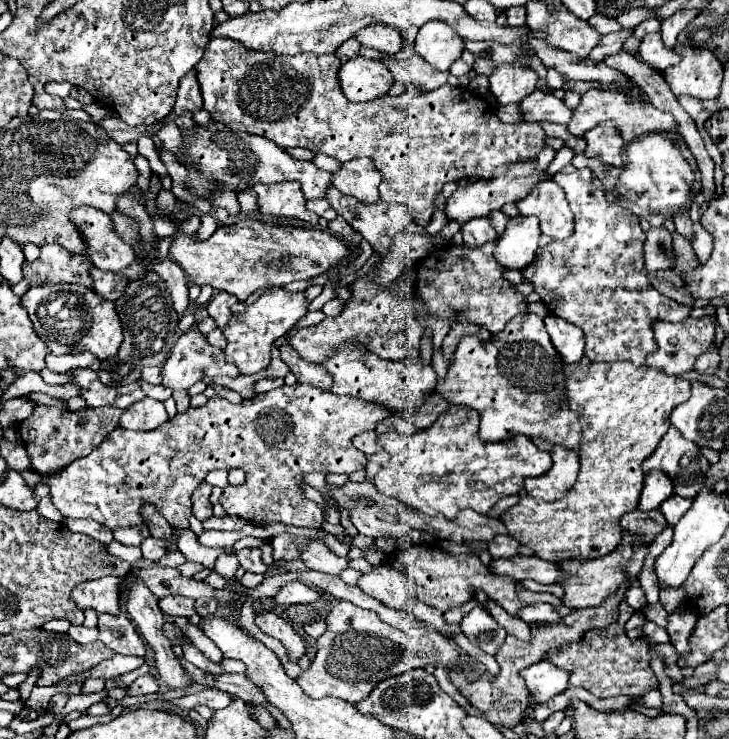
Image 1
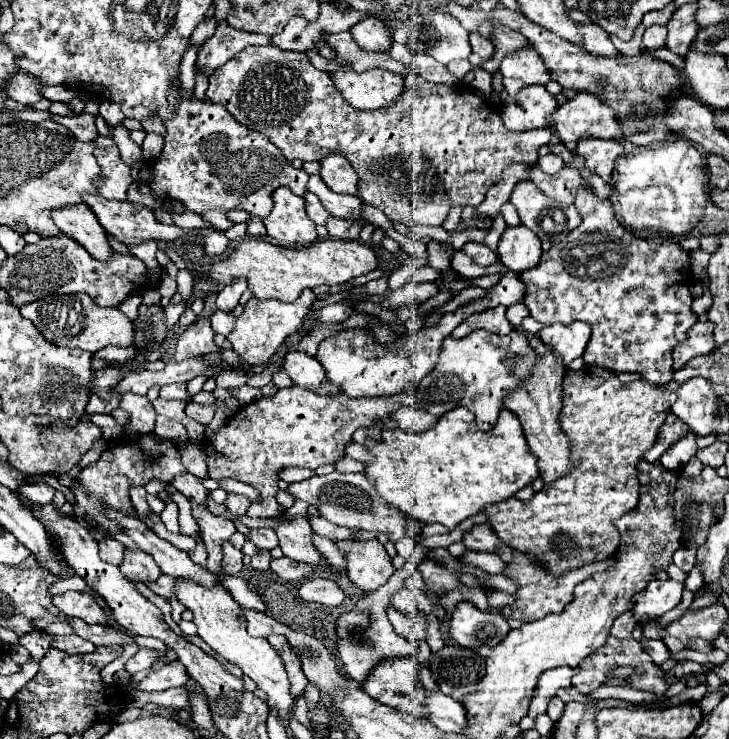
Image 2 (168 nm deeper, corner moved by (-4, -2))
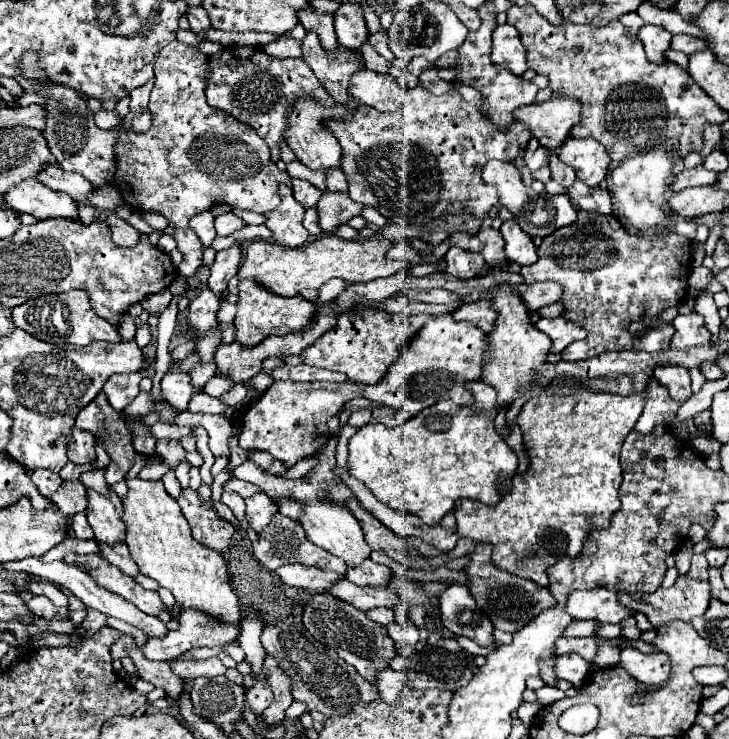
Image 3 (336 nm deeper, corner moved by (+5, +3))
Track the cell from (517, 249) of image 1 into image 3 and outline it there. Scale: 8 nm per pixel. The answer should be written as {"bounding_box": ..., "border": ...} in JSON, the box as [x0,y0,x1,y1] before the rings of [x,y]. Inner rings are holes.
{"bounding_box":[500,219,538,265],"border":[[[514,219],[504,221],[500,227],[500,233],[506,241],[506,255],[512,263],[532,265],[538,261],[538,253],[532,243],[532,237],[528,233],[524,233]]]}

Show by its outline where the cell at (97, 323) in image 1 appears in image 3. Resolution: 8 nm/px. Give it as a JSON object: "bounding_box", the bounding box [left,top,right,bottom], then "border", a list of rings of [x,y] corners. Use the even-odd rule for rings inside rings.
{"bounding_box":[12,289,120,347],"border":[[[72,289],[66,293],[54,293],[50,297],[26,301],[26,305],[12,309],[12,317],[16,327],[24,329],[36,339],[54,343],[58,347],[84,347],[92,341],[110,341],[110,343],[120,341],[118,329],[114,329],[114,325],[110,325],[108,321],[102,321],[102,317],[94,313],[88,295],[82,289]]]}

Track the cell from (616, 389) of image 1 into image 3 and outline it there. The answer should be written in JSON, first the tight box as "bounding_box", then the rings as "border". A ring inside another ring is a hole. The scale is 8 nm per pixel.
{"bounding_box":[454,383,644,587],"border":[[[560,383],[552,387],[551,391],[542,393],[536,397],[528,399],[520,409],[518,417],[514,419],[514,423],[520,427],[522,431],[522,439],[524,439],[524,447],[528,451],[528,469],[522,473],[522,475],[514,475],[510,479],[510,489],[502,489],[502,499],[488,507],[488,505],[482,505],[482,503],[476,503],[476,501],[458,501],[456,507],[454,507],[454,515],[456,515],[456,527],[458,527],[458,535],[460,537],[466,537],[466,539],[472,539],[476,543],[490,543],[494,547],[492,551],[492,563],[502,569],[502,571],[508,571],[512,575],[518,575],[518,577],[524,577],[524,579],[530,579],[534,583],[538,583],[540,587],[546,587],[548,585],[548,573],[546,569],[550,565],[554,565],[558,559],[566,557],[568,555],[568,547],[582,547],[582,543],[586,541],[586,535],[590,531],[592,525],[598,525],[598,527],[606,527],[610,523],[610,517],[612,513],[620,507],[620,499],[618,499],[618,487],[622,483],[622,467],[620,467],[620,449],[622,449],[622,443],[626,439],[626,435],[634,429],[634,423],[638,421],[640,413],[642,413],[642,405],[644,405],[644,397],[634,393],[634,395],[604,395],[604,393],[590,393],[588,389],[582,389],[582,387],[576,387],[571,385],[565,387]]]}

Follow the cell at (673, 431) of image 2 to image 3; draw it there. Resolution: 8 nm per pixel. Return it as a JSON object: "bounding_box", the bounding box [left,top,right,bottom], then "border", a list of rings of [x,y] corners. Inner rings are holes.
{"bounding_box":[636,377,680,433],"border":[[[654,377],[648,381],[646,389],[640,393],[642,397],[646,397],[646,403],[644,403],[644,411],[640,415],[640,419],[636,421],[636,431],[638,433],[652,433],[654,425],[656,423],[662,423],[664,425],[664,419],[672,413],[676,413],[676,409],[680,407],[678,401],[674,401],[670,397],[670,393],[664,389],[664,385],[660,385]]]}

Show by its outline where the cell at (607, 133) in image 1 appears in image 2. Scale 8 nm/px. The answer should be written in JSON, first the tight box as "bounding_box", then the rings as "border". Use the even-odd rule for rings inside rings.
{"bounding_box":[575,138,623,182],"border":[[[581,138],[575,152],[585,158],[585,166],[591,172],[599,174],[605,182],[609,182],[615,160],[623,154],[623,144],[603,138]]]}

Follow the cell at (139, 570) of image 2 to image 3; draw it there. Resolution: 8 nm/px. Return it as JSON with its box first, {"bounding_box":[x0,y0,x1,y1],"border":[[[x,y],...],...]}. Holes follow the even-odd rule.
{"bounding_box":[86,489,126,543],"border":[[[88,489],[88,509],[86,517],[94,531],[94,537],[100,543],[118,543],[124,541],[126,525],[122,521],[122,499],[110,489],[106,495]]]}

